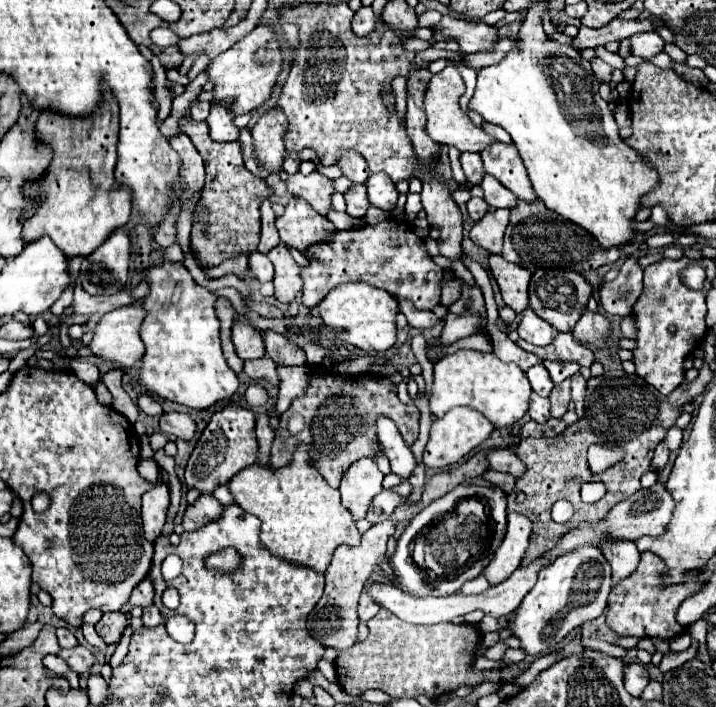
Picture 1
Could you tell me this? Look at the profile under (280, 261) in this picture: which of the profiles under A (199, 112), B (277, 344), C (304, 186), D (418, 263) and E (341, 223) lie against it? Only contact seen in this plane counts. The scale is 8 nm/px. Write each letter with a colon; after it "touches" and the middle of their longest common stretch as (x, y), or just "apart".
A: apart
B: apart
C: apart
D: touches (302, 282)
E: apart

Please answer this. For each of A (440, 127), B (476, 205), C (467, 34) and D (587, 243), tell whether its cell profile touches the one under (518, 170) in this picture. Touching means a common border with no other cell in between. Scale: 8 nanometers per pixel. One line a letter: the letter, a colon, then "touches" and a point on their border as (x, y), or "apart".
A: touches (488, 146)
B: apart
C: apart
D: touches (528, 202)

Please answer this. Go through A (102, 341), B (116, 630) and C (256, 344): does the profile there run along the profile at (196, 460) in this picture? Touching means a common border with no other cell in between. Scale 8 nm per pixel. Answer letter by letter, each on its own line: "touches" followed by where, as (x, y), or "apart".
A: apart
B: apart
C: apart

